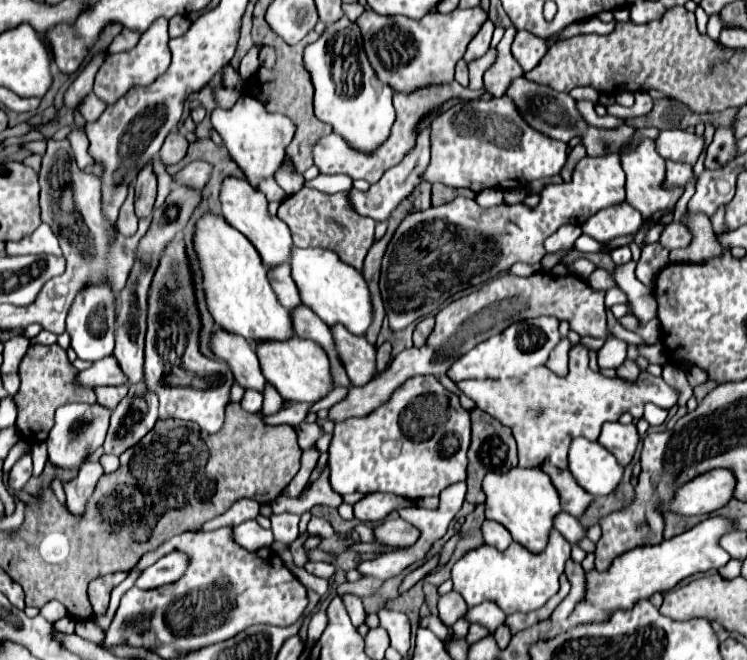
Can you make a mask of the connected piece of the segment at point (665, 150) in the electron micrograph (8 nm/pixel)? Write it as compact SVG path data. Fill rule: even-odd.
M672 129L672 131L662 131L656 149L664 159L672 161L682 161L694 165L704 151L704 135Z

